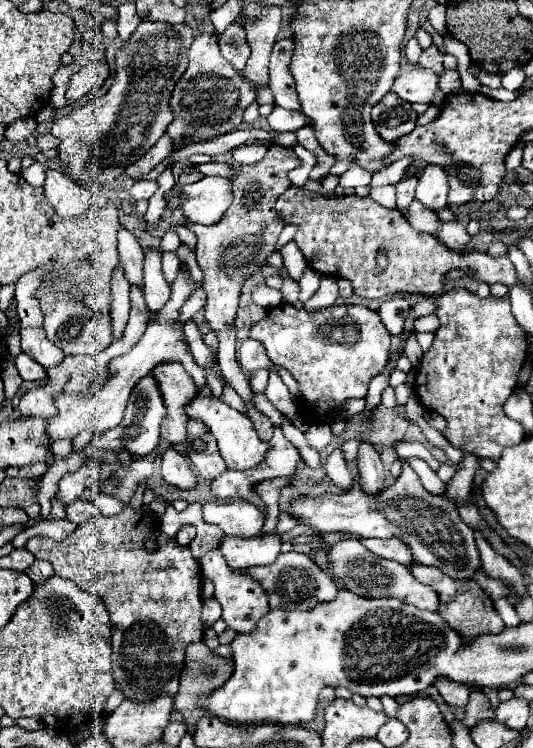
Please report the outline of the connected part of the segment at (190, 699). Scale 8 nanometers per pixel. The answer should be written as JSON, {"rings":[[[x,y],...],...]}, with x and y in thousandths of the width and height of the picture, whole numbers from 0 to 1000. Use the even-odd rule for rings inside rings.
{"rings":[[[366,858],[351,864],[347,893],[336,912],[336,925],[328,930],[328,947],[336,952],[373,949],[370,930],[388,928],[415,914],[437,898],[437,882],[396,874],[381,858]]]}

